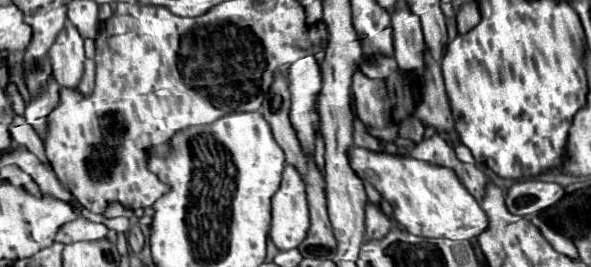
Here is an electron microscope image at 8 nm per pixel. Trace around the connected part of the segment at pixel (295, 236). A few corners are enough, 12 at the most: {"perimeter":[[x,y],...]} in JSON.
{"perimeter":[[287,165],[271,197],[269,237],[299,247],[309,229],[305,183]]}

